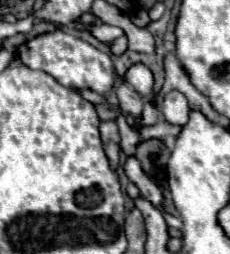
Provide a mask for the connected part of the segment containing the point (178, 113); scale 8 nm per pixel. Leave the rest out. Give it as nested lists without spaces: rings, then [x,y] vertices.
[[[170,91],[164,97],[162,113],[164,113],[168,123],[172,123],[172,125],[184,125],[184,121],[188,121],[190,105],[188,105],[186,97],[180,91]]]

